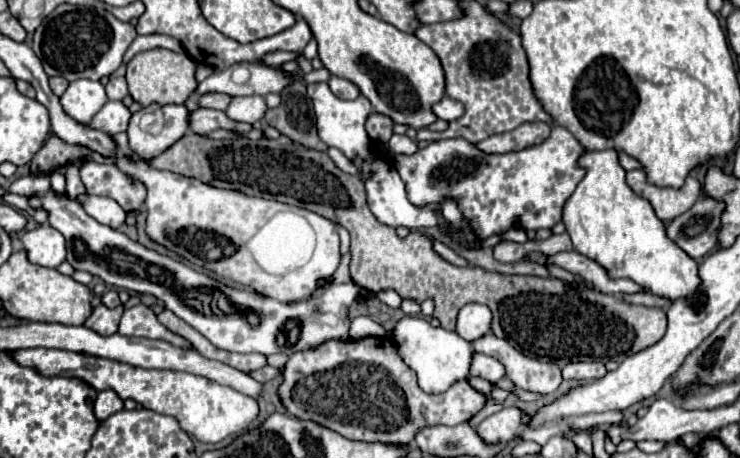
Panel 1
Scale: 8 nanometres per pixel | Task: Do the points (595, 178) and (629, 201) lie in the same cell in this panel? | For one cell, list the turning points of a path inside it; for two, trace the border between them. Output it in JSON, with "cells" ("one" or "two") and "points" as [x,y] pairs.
{"cells":"one","points":[[600,184],[620,187]]}

